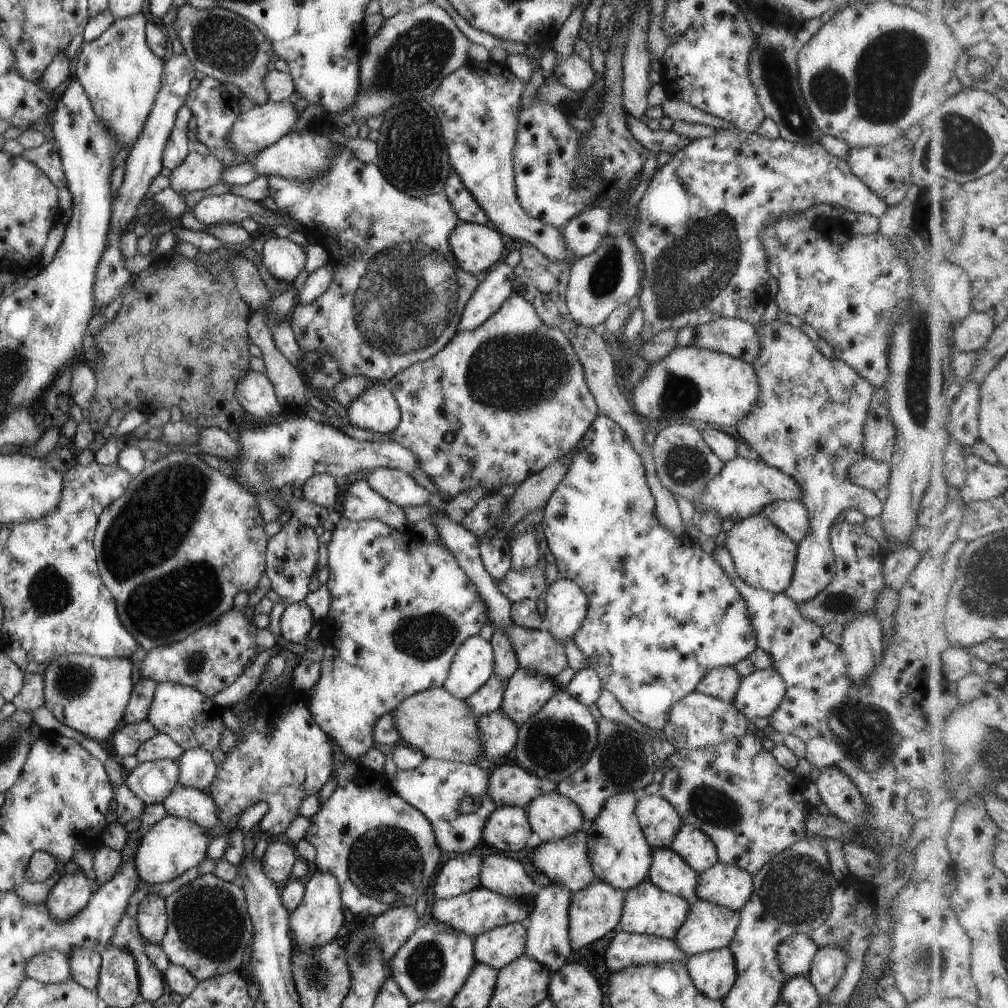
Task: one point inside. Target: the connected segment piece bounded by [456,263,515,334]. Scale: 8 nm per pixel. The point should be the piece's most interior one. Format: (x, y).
(489, 295)

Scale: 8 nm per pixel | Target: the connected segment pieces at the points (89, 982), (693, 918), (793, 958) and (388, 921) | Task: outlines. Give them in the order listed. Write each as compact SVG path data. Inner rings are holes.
M77 948L66 954L73 979L88 990L95 991L101 967L101 954L92 949Z
M698 899L689 906L684 924L673 939L687 957L728 947L739 920L738 911Z
M804 933L786 937L777 948L777 959L782 972L789 977L809 975L818 947L810 935Z
M415 905L393 906L372 919L372 926L379 938L383 959L389 970L389 962L398 949L418 928Z

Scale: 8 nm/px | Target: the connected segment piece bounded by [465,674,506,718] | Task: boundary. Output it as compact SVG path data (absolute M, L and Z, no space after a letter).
M492 675L473 695L465 701L471 711L480 718L493 710L501 708L506 683L498 675Z

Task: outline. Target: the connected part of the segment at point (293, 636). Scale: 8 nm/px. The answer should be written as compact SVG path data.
M304 602L287 605L281 616L282 637L289 642L304 642L316 624L310 607Z

